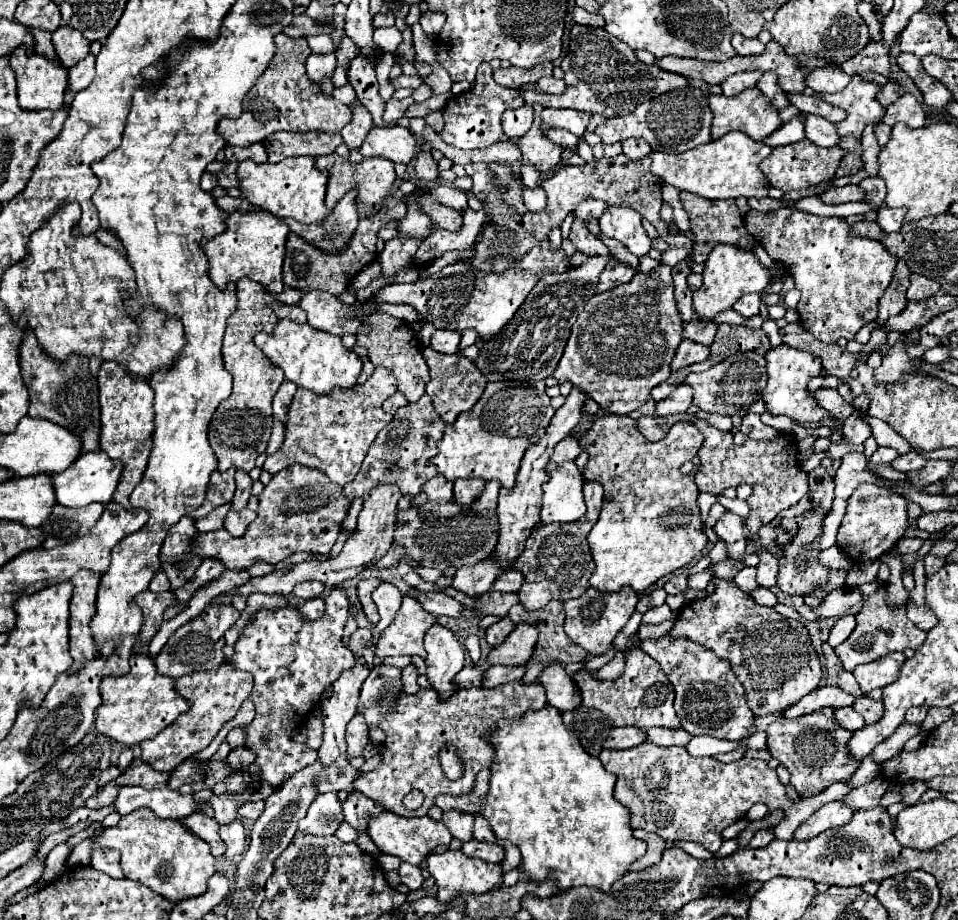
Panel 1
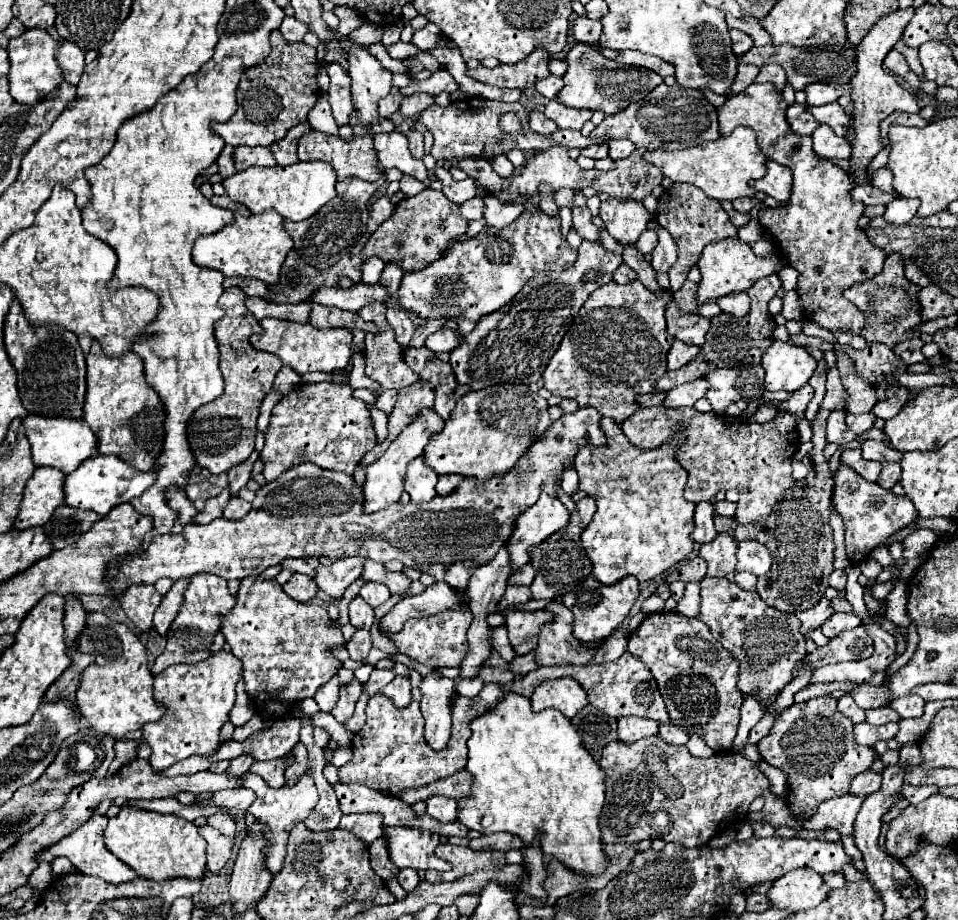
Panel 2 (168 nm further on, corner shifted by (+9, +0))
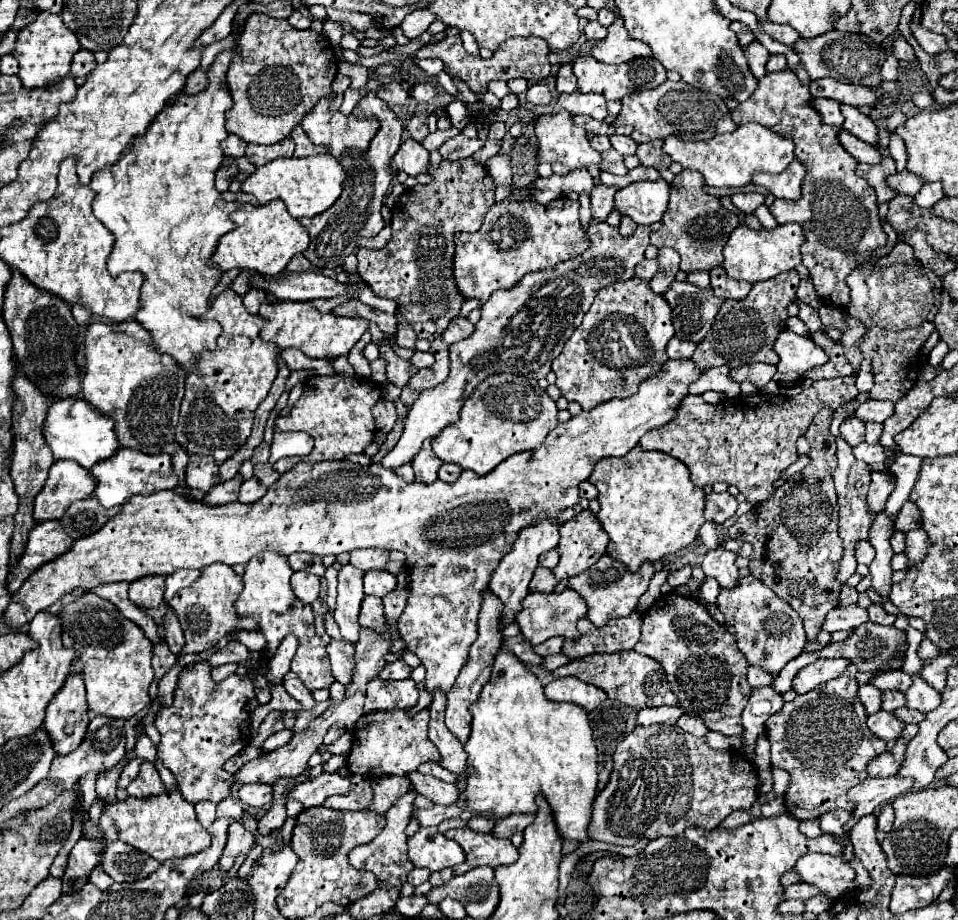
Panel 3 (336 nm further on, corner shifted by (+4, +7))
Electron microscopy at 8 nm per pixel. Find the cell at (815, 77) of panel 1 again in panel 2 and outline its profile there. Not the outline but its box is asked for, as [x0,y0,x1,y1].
[806,84,850,106]

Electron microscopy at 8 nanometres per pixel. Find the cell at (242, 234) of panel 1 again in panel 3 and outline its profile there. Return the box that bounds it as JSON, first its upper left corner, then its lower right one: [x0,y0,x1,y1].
[211,201,309,277]

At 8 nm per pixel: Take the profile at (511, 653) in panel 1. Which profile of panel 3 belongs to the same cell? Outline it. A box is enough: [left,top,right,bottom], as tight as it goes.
[515,589,587,645]

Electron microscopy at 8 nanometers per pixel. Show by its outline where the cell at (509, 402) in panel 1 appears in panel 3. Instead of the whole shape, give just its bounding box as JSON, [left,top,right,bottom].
[433,373,557,475]

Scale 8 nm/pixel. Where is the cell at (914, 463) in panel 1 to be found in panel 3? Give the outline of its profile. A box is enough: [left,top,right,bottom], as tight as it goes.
[867,471,895,511]

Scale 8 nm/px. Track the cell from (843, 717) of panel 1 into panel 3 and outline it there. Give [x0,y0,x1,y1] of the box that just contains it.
[859,685,881,715]

